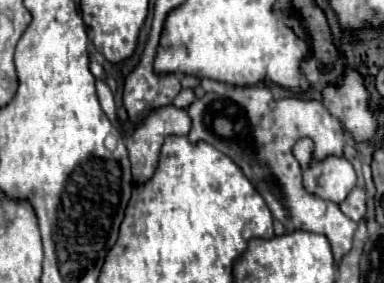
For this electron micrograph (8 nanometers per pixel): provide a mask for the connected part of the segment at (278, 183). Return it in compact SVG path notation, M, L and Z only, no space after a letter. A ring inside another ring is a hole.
M266 85L234 87L224 93L206 93L188 107L192 129L188 133L190 143L206 141L224 155L228 155L240 171L250 179L254 189L266 201L274 219L278 219L286 231L308 231L326 235L332 247L334 263L352 249L352 235L356 223L346 217L332 201L324 201L314 193L308 193L302 185L302 167L292 155L292 147L298 139L308 137L314 141L312 157L322 161L330 155L342 155L344 129L318 99L284 97L274 99ZM268 113L268 129L266 129Z

